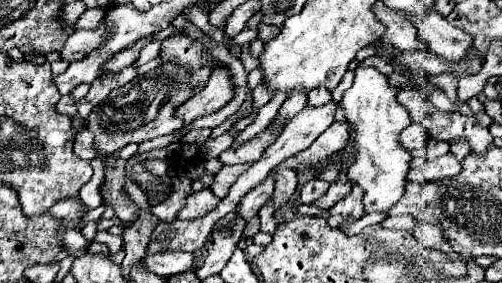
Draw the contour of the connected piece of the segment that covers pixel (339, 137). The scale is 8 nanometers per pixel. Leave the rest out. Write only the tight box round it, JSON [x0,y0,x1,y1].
[278,123,350,169]

